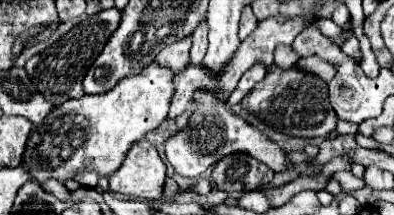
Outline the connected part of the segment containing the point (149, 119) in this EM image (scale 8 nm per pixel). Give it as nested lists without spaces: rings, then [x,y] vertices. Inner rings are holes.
[[[152,61],[136,75],[118,81],[116,87],[102,95],[84,95],[58,105],[42,125],[32,131],[22,167],[34,175],[38,183],[54,177],[60,183],[70,181],[78,171],[98,171],[102,177],[112,175],[122,165],[126,151],[134,139],[156,129],[170,109],[174,97],[174,71]]]

